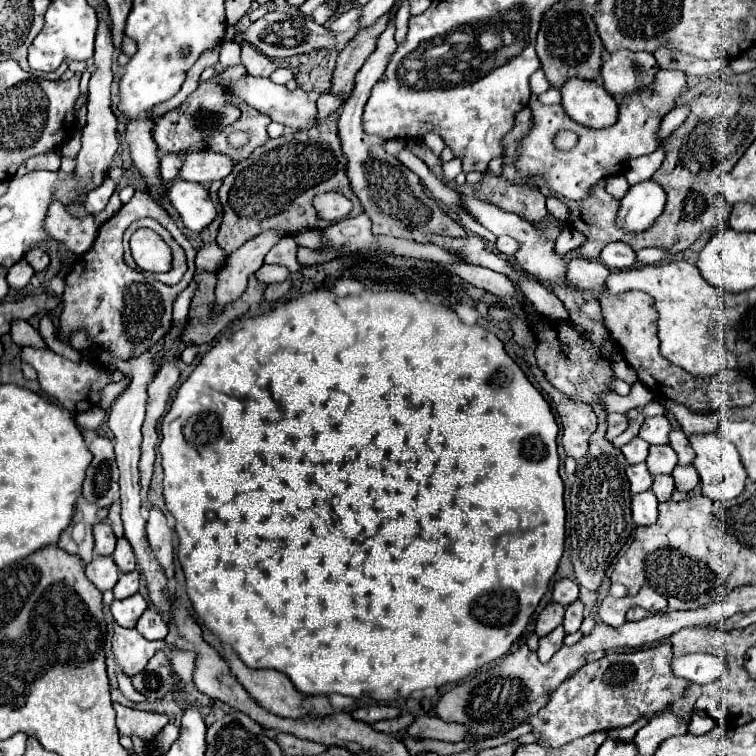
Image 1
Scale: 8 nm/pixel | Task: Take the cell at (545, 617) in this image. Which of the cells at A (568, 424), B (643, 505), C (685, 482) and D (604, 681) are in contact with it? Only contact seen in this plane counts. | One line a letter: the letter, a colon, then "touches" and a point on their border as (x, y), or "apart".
A: apart
B: apart
C: apart
D: apart

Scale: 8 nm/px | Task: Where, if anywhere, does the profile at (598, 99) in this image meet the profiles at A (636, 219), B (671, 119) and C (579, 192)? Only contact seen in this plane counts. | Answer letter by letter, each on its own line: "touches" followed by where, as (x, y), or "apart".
A: apart
B: apart
C: touches (586, 125)

